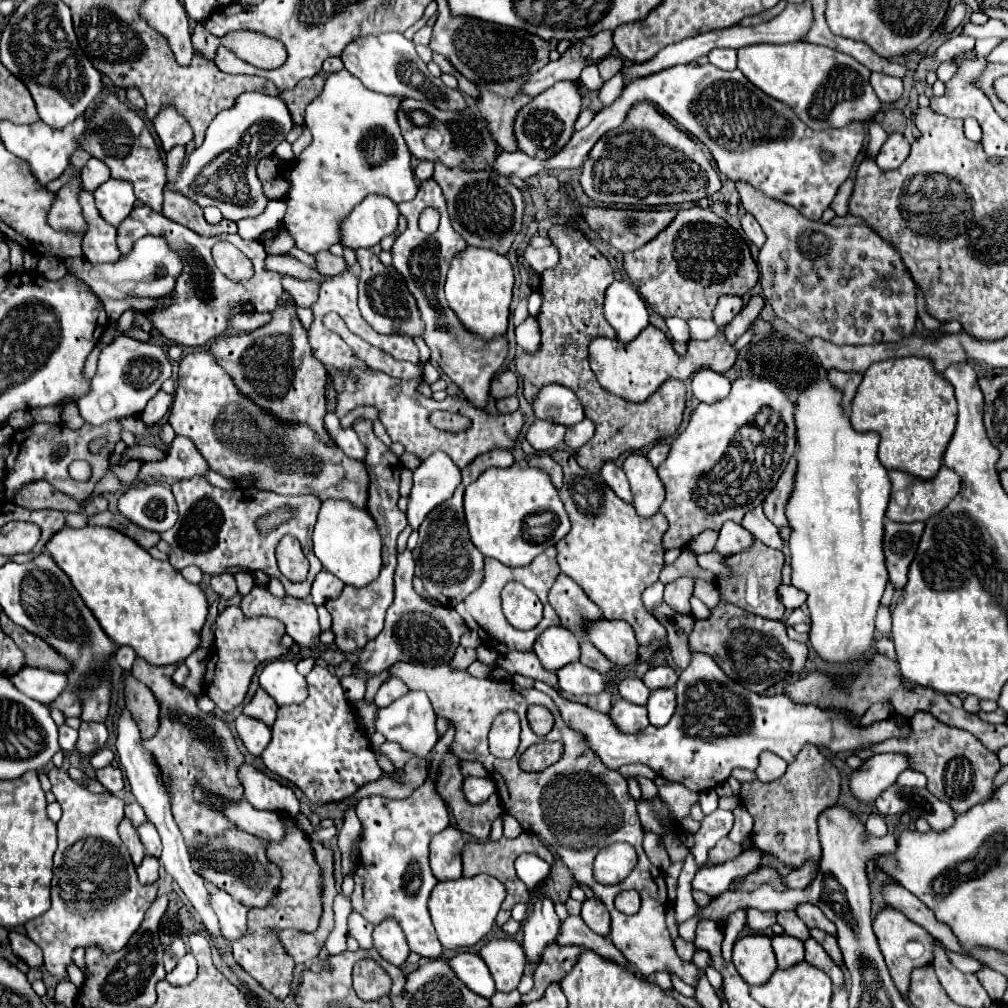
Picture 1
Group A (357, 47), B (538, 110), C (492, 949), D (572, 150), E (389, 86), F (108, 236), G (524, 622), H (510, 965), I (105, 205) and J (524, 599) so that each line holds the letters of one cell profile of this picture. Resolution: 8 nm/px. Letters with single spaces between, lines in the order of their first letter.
A E
B
C H
D
F
G J
I

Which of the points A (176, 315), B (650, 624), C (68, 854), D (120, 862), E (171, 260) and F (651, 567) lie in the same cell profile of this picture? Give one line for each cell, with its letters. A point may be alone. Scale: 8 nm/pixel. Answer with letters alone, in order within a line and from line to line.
A
B F
C D
E

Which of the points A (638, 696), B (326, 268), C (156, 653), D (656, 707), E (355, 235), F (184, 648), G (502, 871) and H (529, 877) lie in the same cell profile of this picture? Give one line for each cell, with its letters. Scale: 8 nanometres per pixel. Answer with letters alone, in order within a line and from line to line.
A
B
C F
D
E
G
H

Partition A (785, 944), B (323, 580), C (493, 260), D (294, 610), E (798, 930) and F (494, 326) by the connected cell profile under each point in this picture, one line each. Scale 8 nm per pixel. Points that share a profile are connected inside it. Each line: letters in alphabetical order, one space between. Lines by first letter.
A
B
C F
D
E

